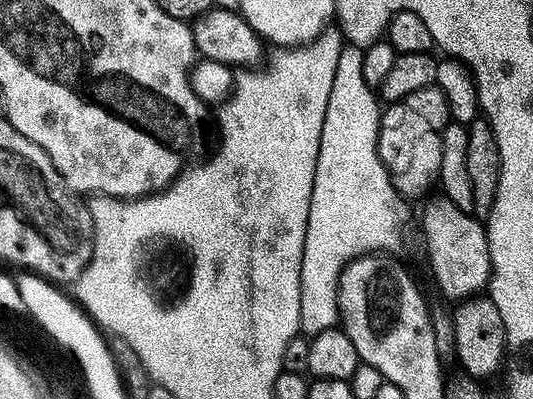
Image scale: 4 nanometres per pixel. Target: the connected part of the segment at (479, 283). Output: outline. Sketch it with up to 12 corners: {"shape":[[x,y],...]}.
{"shape":[[443,194],[421,224],[437,288],[464,302],[489,283],[484,225]]}

